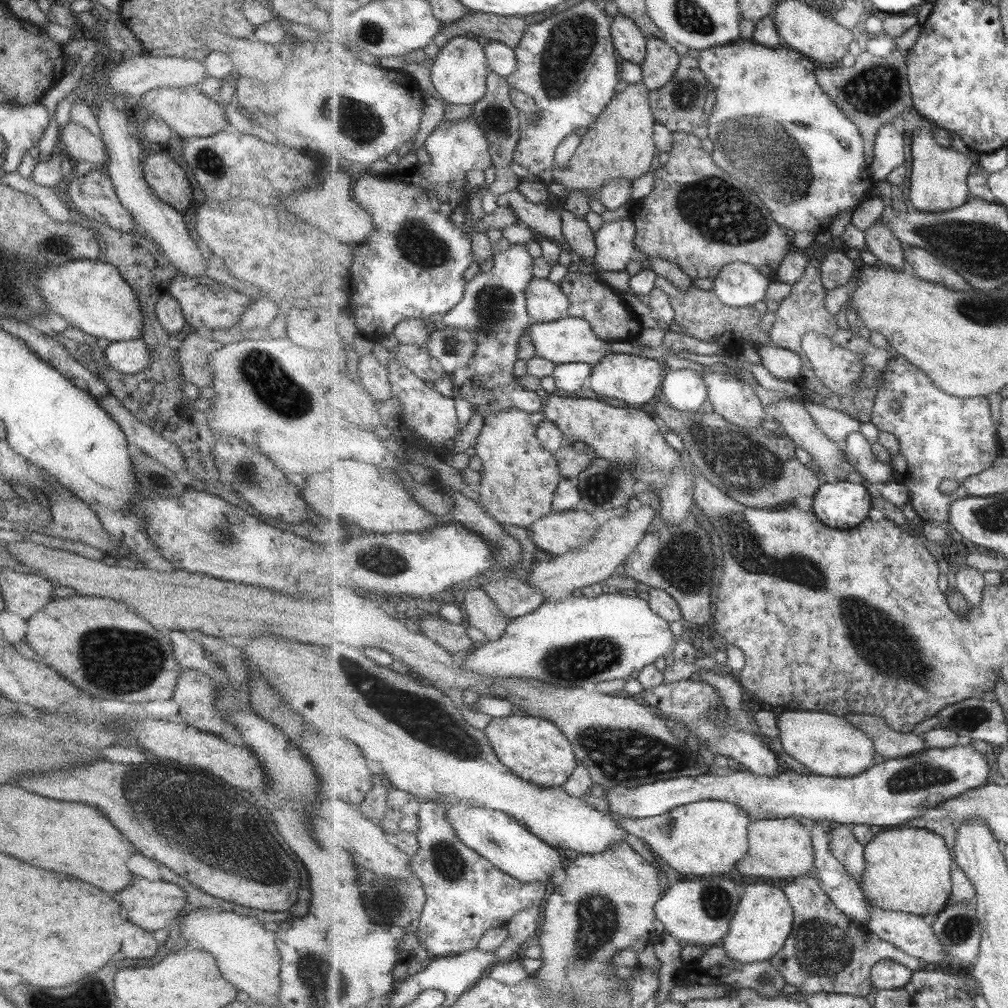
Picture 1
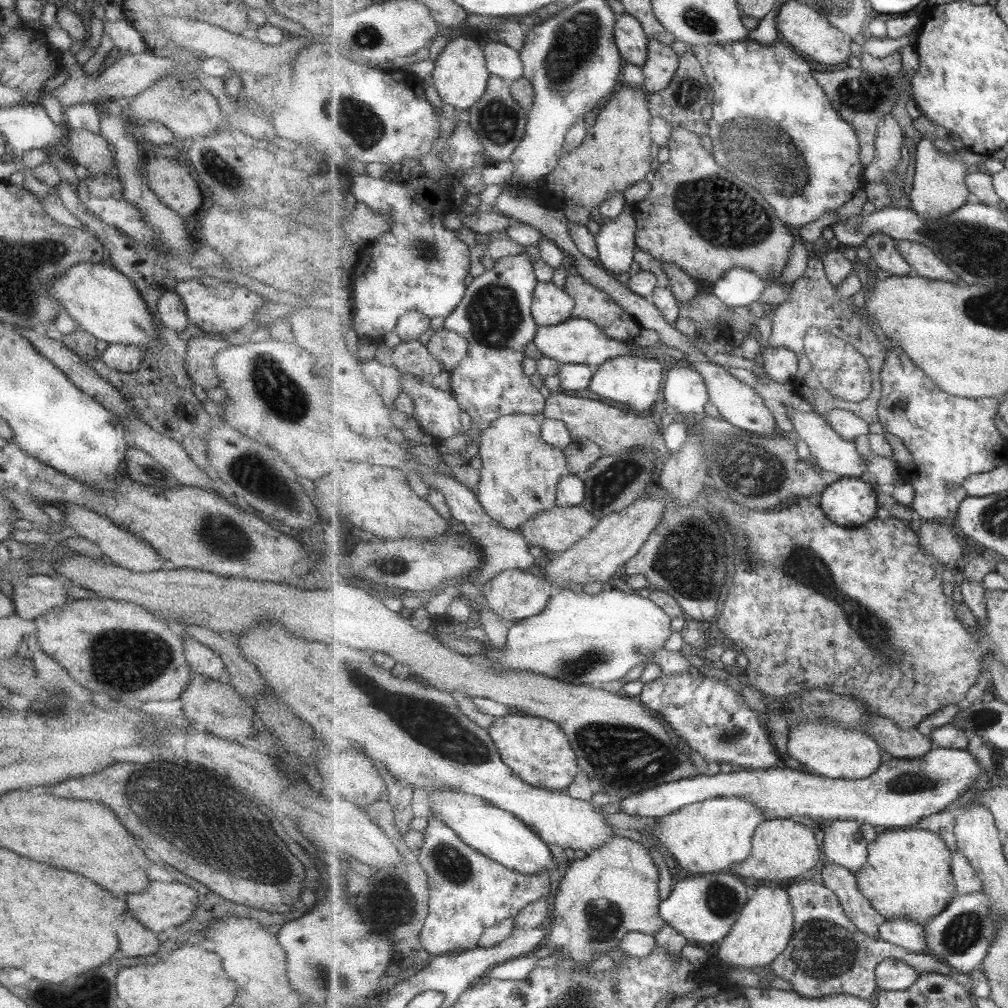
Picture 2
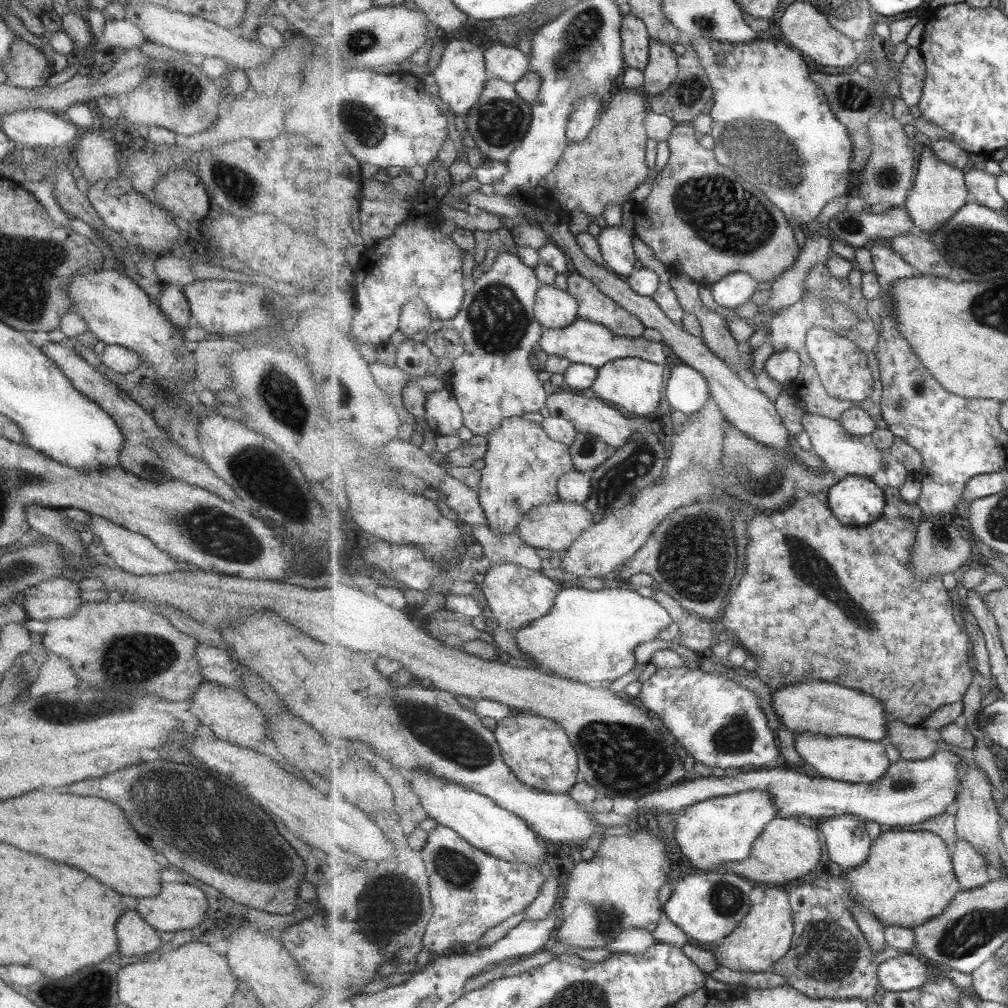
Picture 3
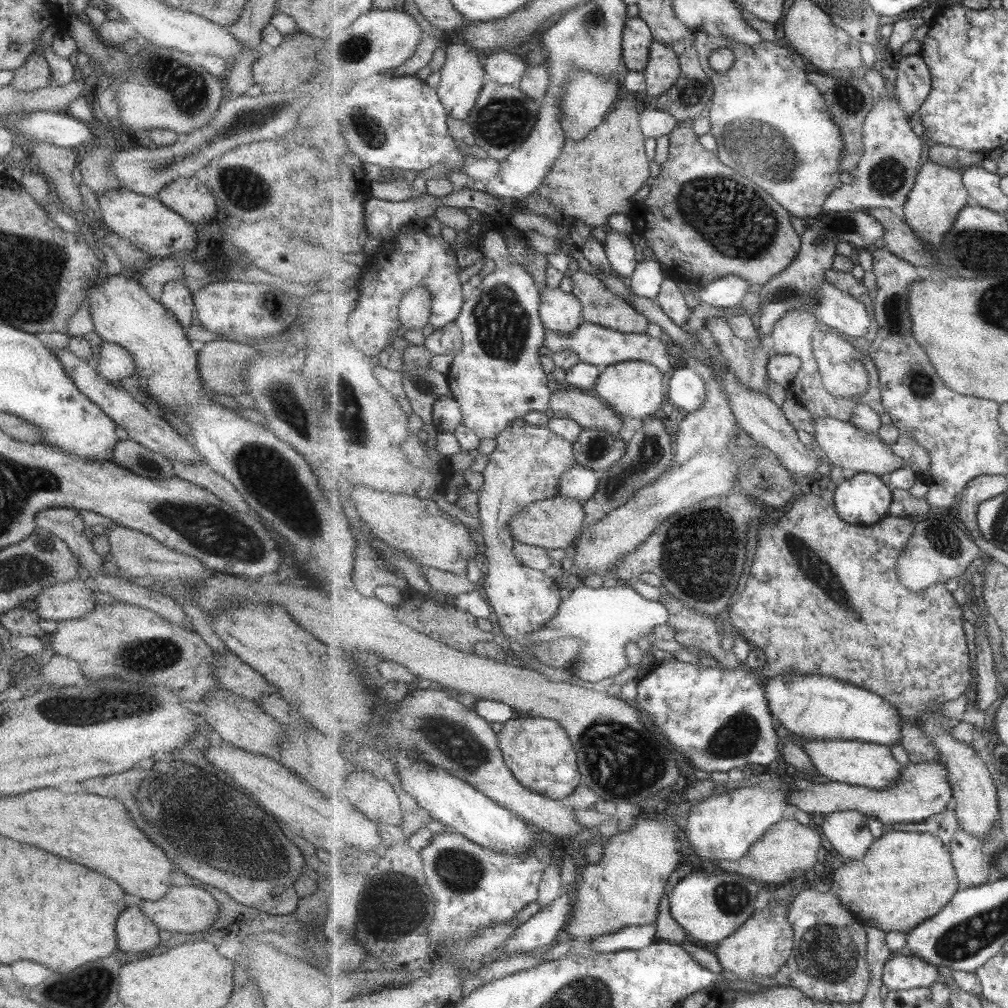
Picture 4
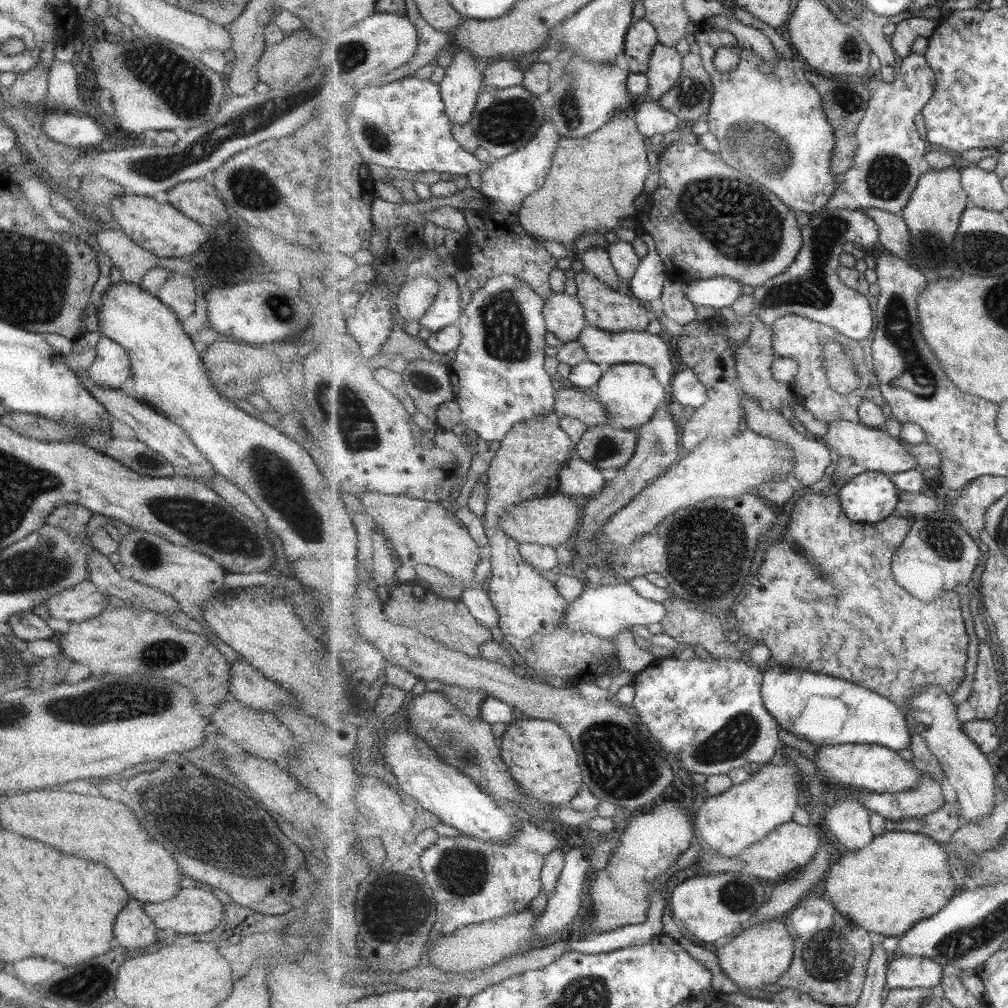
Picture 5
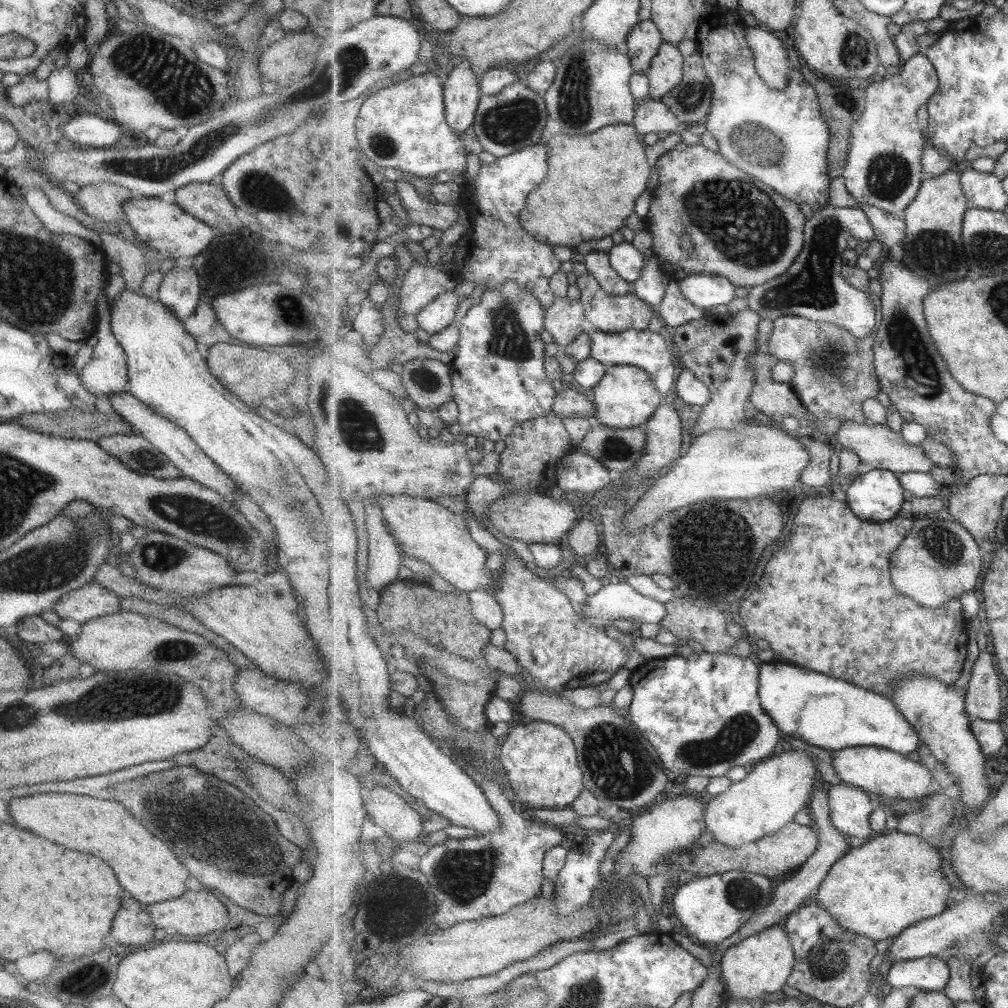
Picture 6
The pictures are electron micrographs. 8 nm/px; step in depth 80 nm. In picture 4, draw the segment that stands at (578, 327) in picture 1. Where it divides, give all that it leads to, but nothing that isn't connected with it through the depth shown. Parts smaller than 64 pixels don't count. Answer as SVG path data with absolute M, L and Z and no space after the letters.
M584 321L580 324L580 328L572 333L547 330L544 346L551 352L551 356L564 350L573 350L583 362L599 366L602 369L620 362L640 360L653 363L667 376L671 373L671 356L667 352L667 345L664 339L651 338L647 333L625 334L609 327Z

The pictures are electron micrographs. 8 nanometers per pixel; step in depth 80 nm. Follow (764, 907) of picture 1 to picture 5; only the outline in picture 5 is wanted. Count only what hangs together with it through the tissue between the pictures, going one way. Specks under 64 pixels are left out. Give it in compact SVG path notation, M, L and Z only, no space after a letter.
M769 919L757 923L739 933L732 941L719 944L716 952L720 969L737 986L737 989L756 989L779 982L781 976L790 970L796 946L786 921Z

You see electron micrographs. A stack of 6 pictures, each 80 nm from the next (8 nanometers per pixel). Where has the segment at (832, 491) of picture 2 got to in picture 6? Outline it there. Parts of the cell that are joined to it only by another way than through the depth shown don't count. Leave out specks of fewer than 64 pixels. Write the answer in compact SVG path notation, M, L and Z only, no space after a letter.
M873 469L854 479L844 500L859 519L883 523L901 515L907 492L893 471Z

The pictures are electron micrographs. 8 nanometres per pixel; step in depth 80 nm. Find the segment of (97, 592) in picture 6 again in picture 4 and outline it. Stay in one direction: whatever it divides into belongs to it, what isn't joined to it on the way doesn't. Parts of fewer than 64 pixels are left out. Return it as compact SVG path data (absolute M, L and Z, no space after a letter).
M71 579L55 583L39 591L33 598L37 602L35 612L45 621L63 621L91 614L95 606L91 593L83 581Z

